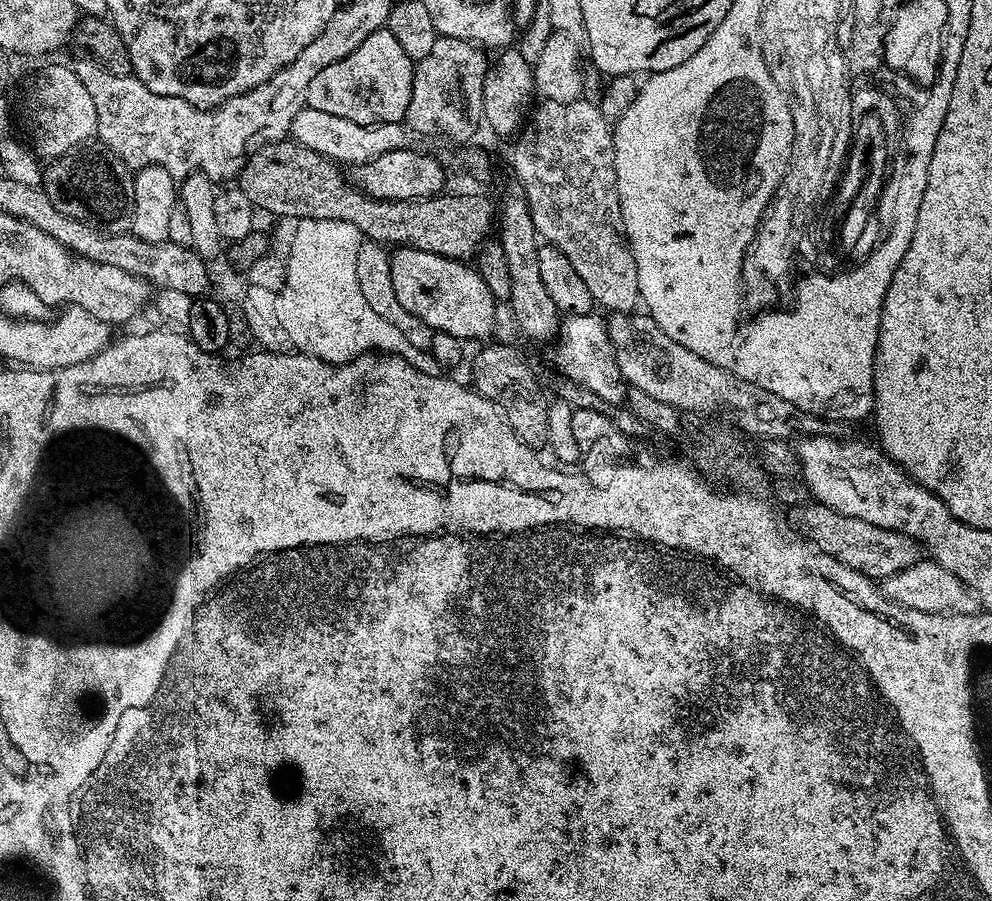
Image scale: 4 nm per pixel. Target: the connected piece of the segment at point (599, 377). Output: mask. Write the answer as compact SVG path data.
M596 314L585 316L568 316L559 326L558 343L556 348L556 364L560 367L561 377L578 382L586 386L598 398L615 404L625 403L624 378L618 370L616 352L608 337L608 326Z

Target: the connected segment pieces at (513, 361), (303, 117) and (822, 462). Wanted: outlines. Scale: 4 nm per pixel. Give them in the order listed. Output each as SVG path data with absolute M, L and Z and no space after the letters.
M485 343L481 347L485 348L472 360L471 387L485 396L495 408L500 409L501 416L512 427L514 434L522 443L529 446L547 445L546 420L549 397L544 397L535 374L528 369L527 362L510 345L492 343Z
M305 106L294 118L291 139L304 148L314 150L328 160L335 160L341 166L365 164L374 158L382 158L382 154L390 154L390 150L409 147L409 129L399 124L359 124L350 122L350 118L338 118L338 114L322 114L322 110L314 110Z
M805 435L800 440L801 444L795 445L796 457L800 464L799 475L815 503L830 506L830 510L838 510L838 514L847 514L849 518L862 518L862 522L870 522L870 526L882 526L882 530L894 530L907 536L916 532L916 528L920 530L920 506L944 505L930 490L909 478L879 447L871 448L860 440L848 439Z

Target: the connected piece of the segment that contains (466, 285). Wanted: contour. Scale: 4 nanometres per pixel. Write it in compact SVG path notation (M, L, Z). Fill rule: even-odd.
M397 247L391 253L390 280L393 282L393 292L398 302L415 318L420 318L433 333L445 332L463 342L480 340L484 342L496 328L496 308L498 301L492 297L486 282L482 282L480 273L471 263L463 260L451 260L442 254L434 254L417 248Z

